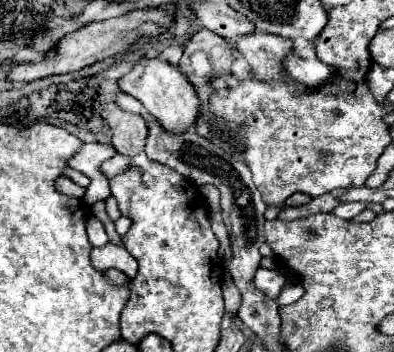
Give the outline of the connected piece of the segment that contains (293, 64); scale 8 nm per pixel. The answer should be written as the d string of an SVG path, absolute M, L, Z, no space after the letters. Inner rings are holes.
M306 40L306 48L294 48L284 60L282 60L282 70L294 78L296 82L300 84L306 84L306 86L320 86L324 82L330 80L332 76L332 68L328 68L326 64L322 64L318 58L316 58L316 52L314 52L314 44Z

